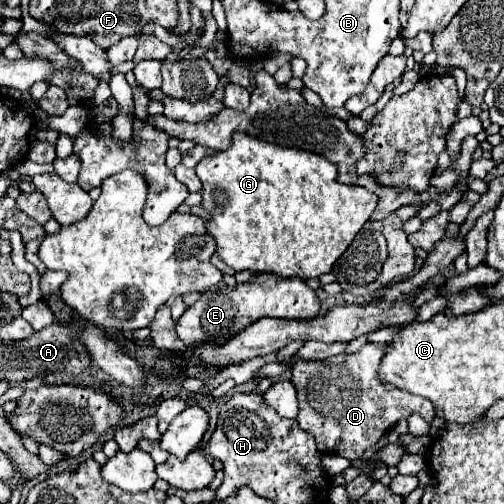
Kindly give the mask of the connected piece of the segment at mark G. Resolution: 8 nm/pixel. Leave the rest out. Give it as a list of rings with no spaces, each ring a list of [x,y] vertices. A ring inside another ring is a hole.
[[[241,132],[234,133],[234,143],[226,151],[204,157],[196,165],[196,175],[202,181],[202,207],[210,213],[206,231],[214,237],[220,259],[234,271],[274,273],[300,279],[316,279],[330,273],[338,257],[370,219],[378,201],[378,197],[364,187],[338,183],[336,167],[328,159],[322,159],[322,155],[262,143]]]

